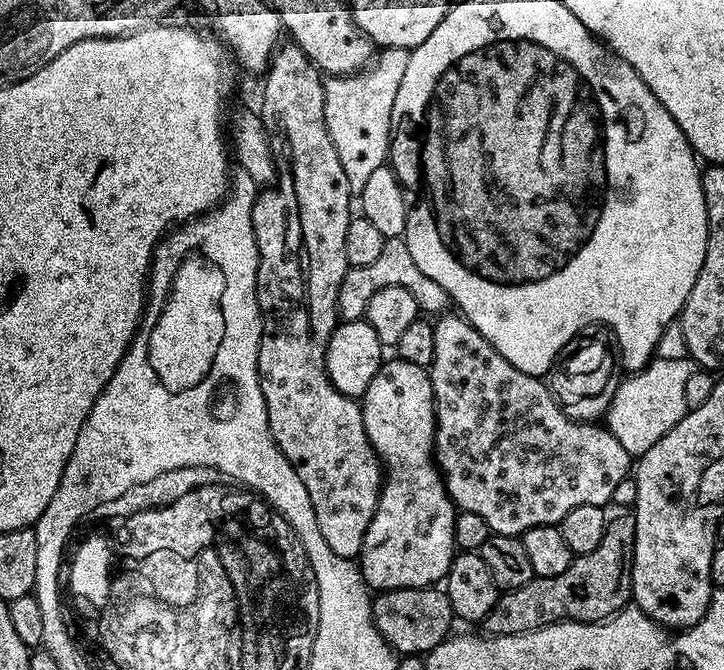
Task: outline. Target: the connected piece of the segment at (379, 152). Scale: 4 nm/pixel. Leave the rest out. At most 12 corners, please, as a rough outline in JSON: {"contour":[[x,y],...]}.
{"contour":[[410,50],[324,81],[323,118],[358,194],[390,152]]}

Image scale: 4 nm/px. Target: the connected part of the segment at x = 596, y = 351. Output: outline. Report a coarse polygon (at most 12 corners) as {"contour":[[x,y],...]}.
{"contour":[[581,331],[546,383],[567,416],[596,422],[622,379],[613,337]]}

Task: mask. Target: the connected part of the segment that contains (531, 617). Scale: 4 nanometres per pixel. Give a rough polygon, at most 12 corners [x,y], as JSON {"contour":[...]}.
{"contour":[[636,518],[558,578],[501,591],[485,633],[599,624],[629,607]]}

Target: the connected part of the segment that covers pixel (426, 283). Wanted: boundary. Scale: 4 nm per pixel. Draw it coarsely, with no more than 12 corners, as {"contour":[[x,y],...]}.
{"contour":[[404,237],[385,239],[366,266],[349,266],[337,317],[363,320],[386,286],[414,294],[424,314],[443,313],[446,290],[418,270]]}

